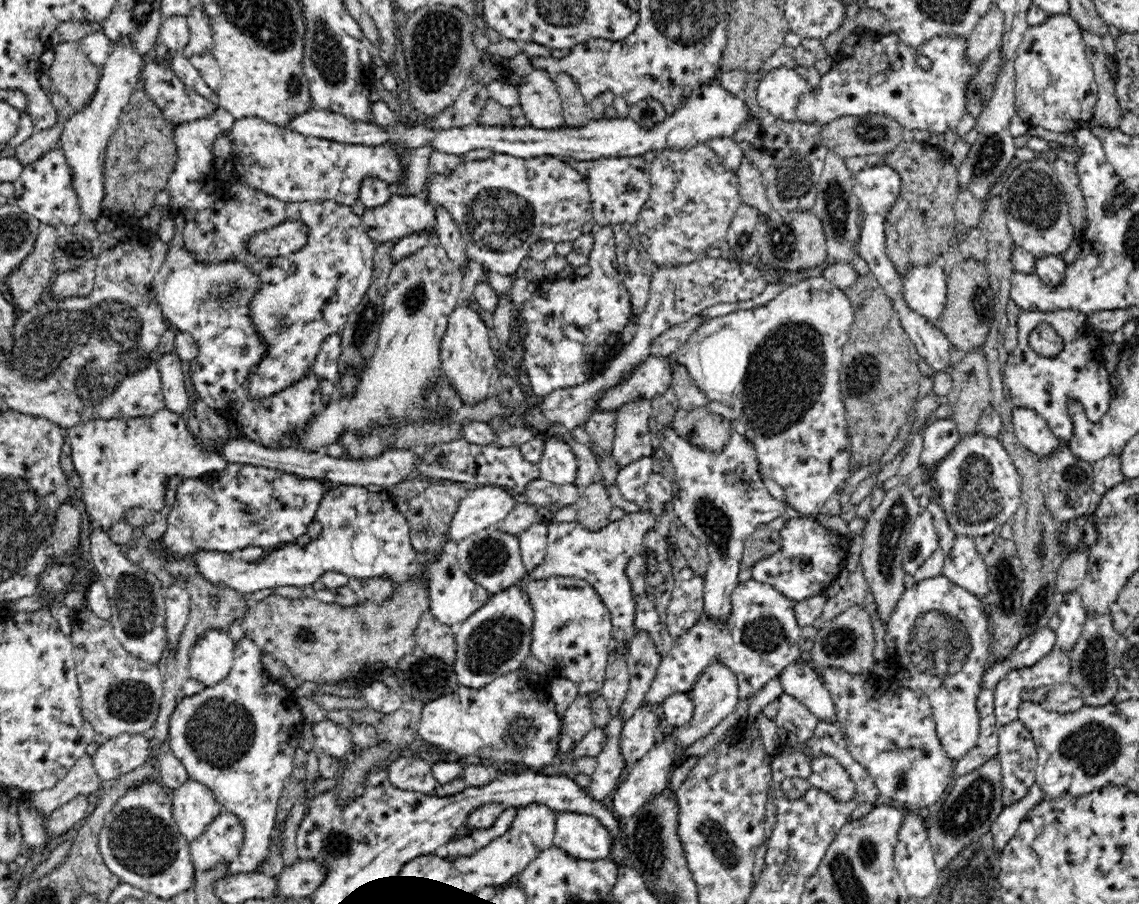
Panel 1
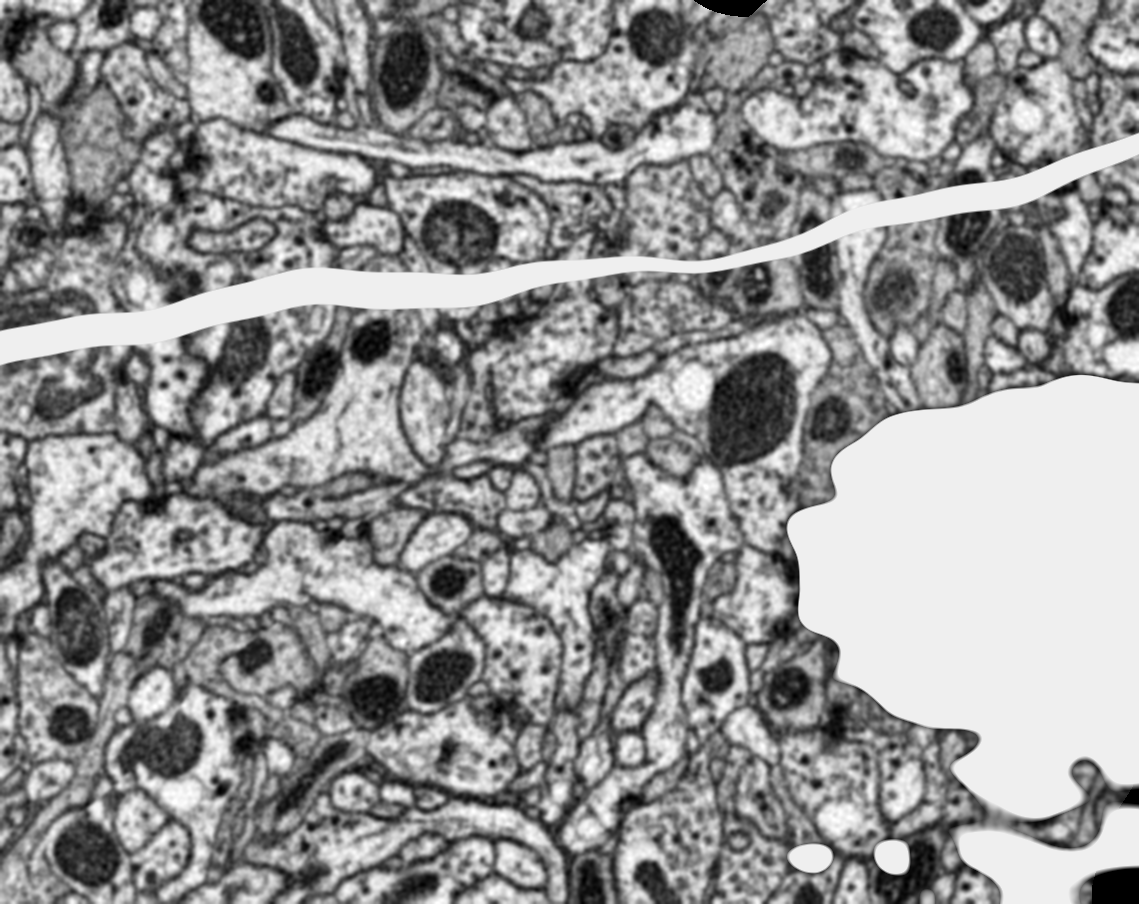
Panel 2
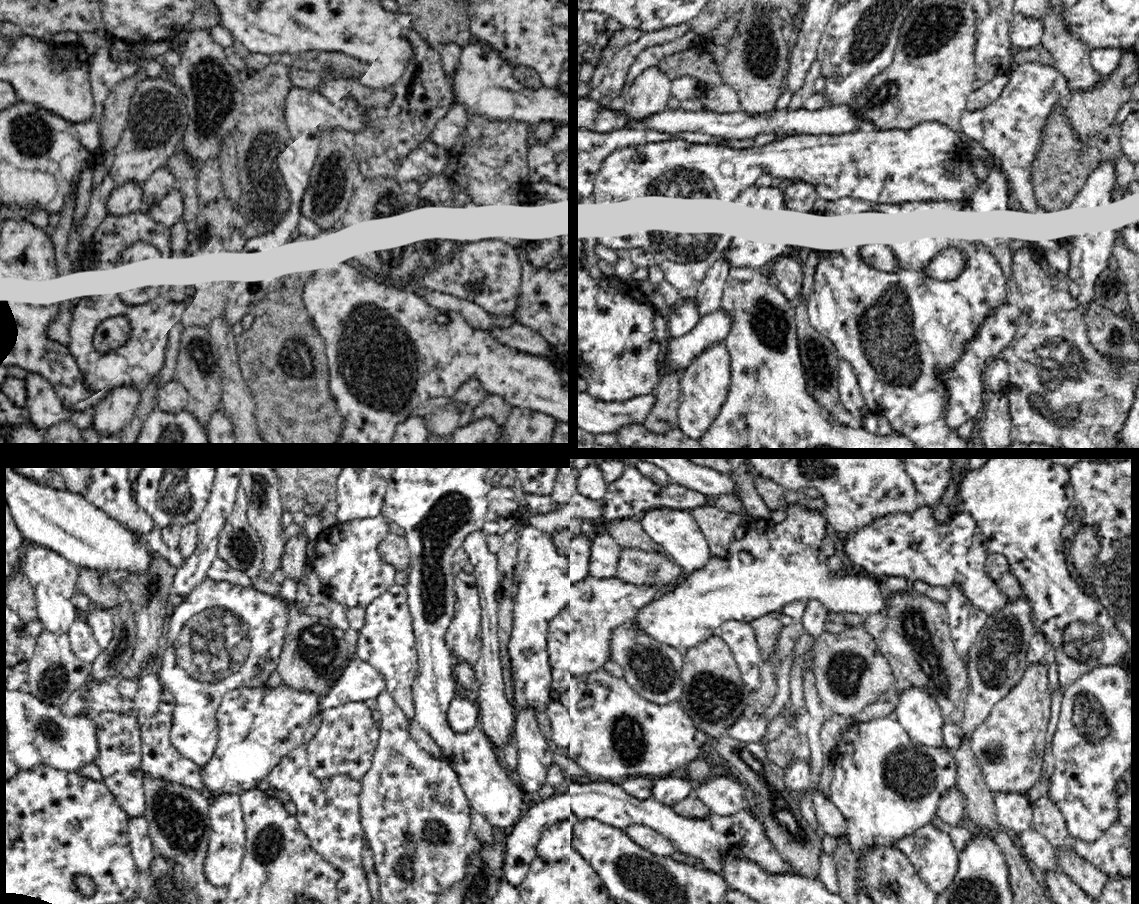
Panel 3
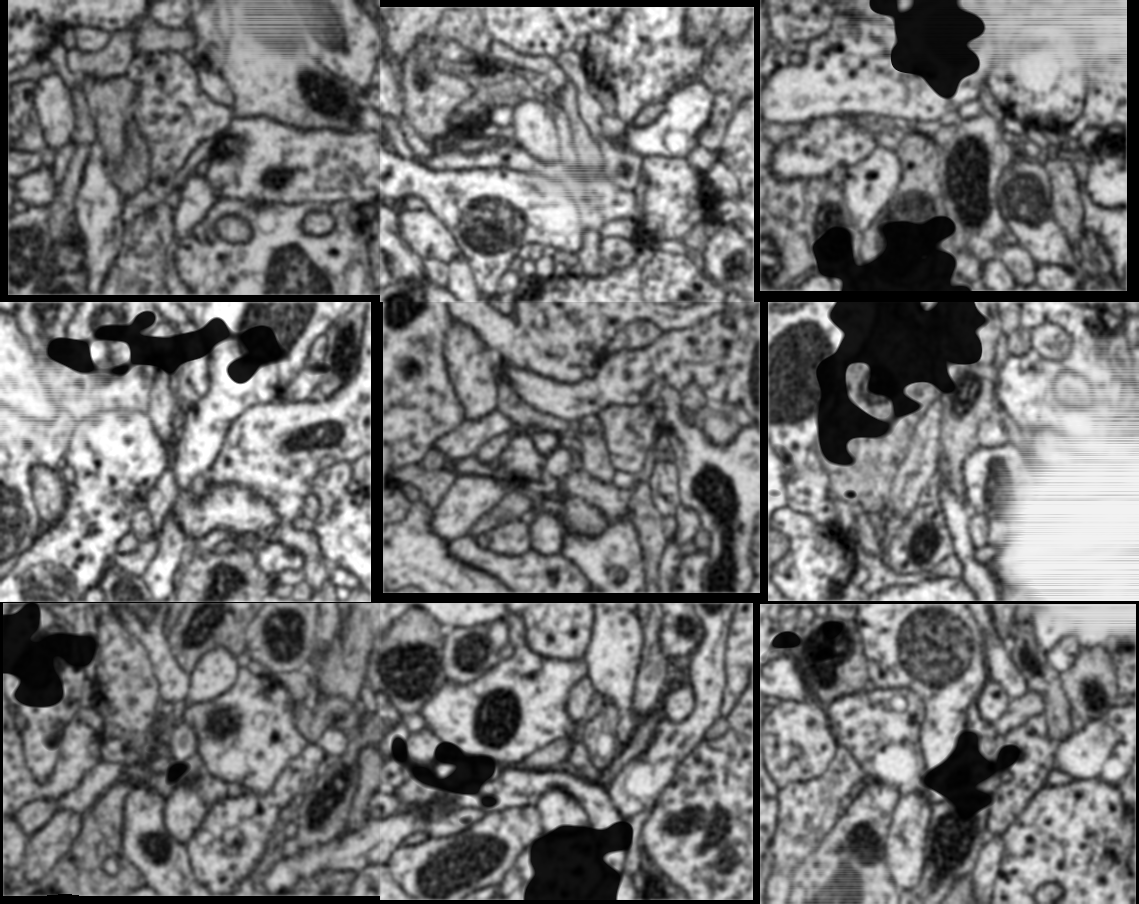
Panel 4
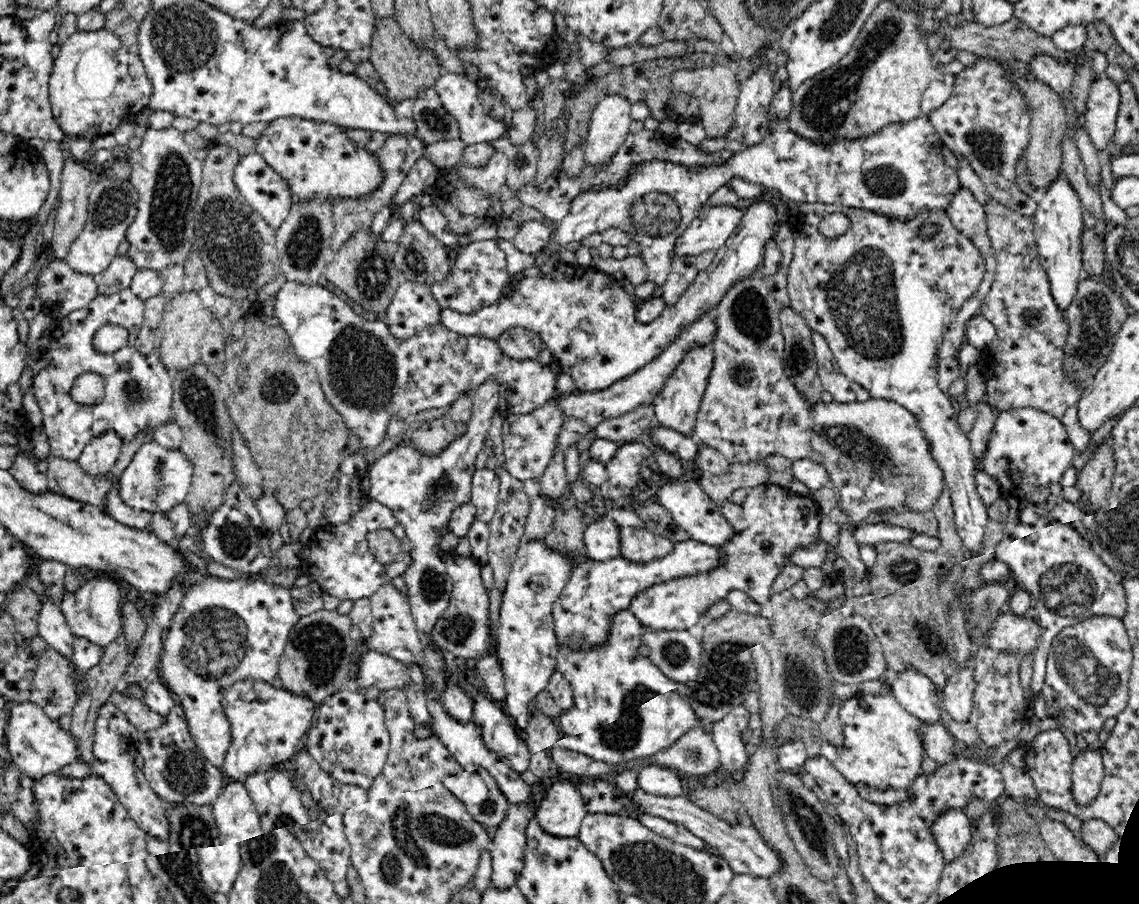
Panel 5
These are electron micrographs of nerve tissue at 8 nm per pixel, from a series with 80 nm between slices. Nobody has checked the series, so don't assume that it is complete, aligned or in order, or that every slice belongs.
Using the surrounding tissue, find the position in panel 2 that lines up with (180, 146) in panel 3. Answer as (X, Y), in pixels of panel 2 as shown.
(989, 293)

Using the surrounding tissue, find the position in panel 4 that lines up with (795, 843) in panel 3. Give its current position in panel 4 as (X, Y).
(331, 806)

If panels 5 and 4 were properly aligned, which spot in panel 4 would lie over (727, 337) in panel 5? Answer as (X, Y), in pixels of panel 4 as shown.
(426, 331)

